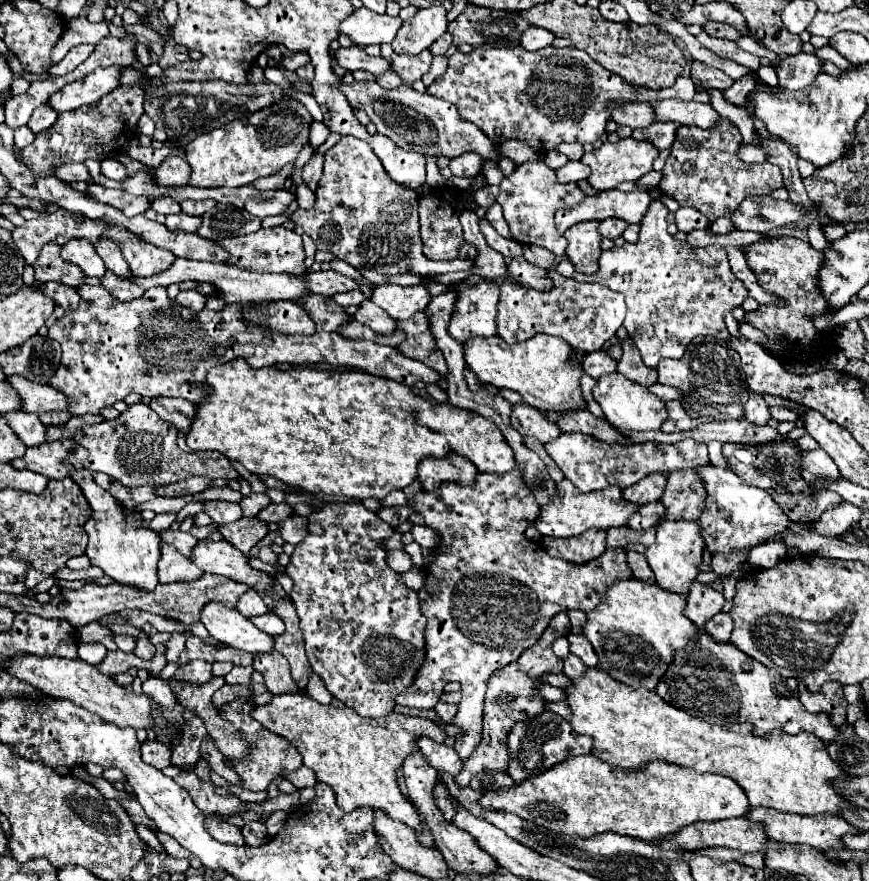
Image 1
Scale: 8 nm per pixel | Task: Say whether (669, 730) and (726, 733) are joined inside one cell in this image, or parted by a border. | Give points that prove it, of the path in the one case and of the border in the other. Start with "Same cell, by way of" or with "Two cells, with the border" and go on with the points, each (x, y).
Same cell, by way of (697, 729)

